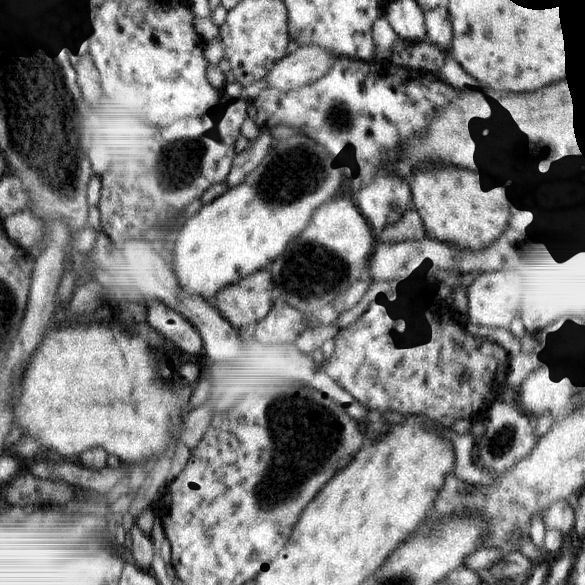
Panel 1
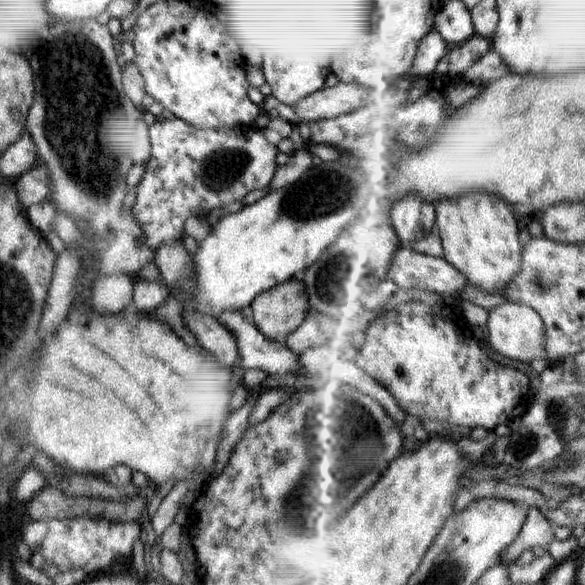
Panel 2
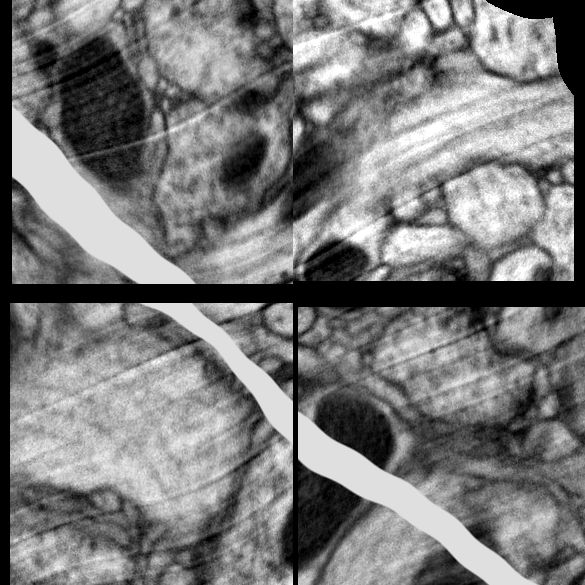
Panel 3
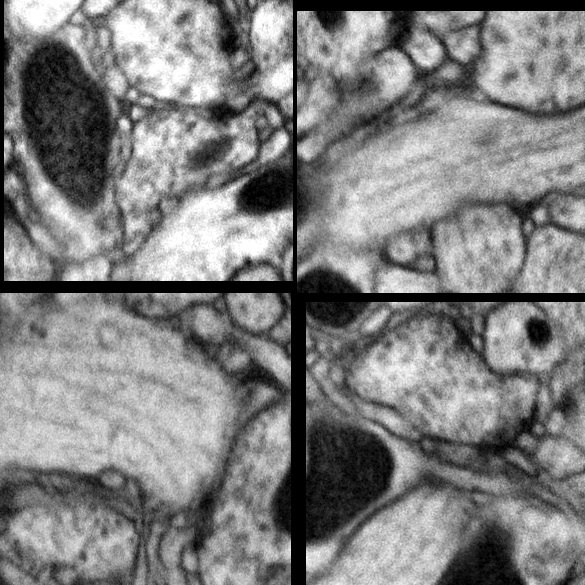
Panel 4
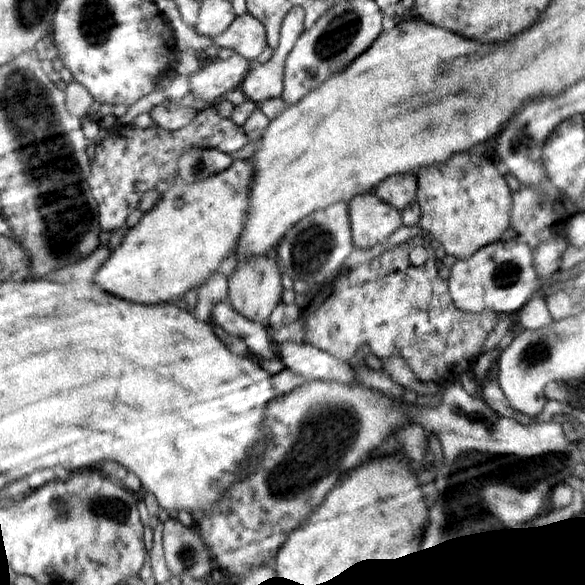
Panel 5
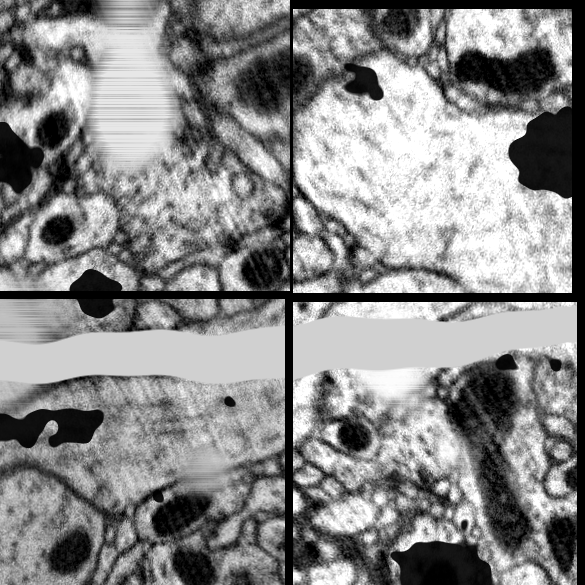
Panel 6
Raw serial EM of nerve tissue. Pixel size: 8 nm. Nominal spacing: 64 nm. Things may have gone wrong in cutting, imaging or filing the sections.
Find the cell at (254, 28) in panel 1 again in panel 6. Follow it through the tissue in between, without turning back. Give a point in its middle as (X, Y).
(330, 579)

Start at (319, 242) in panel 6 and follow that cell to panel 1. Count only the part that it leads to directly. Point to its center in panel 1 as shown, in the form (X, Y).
(244, 303)

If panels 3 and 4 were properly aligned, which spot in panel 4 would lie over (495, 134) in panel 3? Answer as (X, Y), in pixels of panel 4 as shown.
(490, 168)

